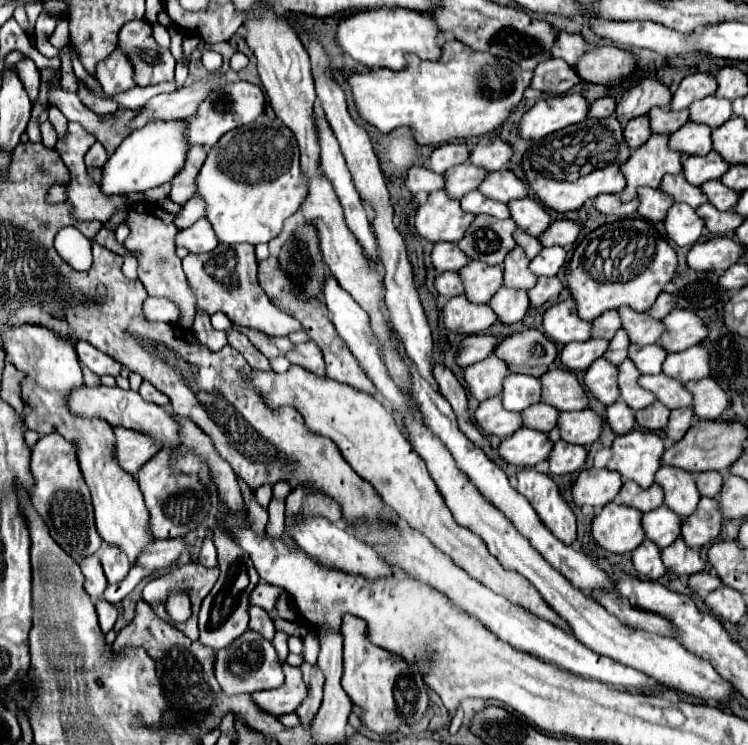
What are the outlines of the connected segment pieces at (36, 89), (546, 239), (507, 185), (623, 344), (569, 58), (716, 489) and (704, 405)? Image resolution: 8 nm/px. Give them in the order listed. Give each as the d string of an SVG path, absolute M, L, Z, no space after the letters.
M24 57L22 61L18 61L14 65L14 73L20 77L32 103L36 103L38 95L40 95L40 73L38 73L38 67L34 65L34 61L30 57Z
M562 219L562 221L554 221L540 237L542 245L544 247L552 247L552 245L572 245L578 235L582 231L582 225L576 223L576 221L570 221L570 219Z
M494 171L490 173L484 183L480 185L480 191L496 201L508 203L512 199L524 199L528 197L528 187L522 179L518 179L512 171Z
M618 329L614 339L610 341L610 347L608 347L608 353L604 353L604 357L614 363L614 365L620 365L626 357L628 357L628 347L630 347L630 339L628 339L628 333L624 329Z
M558 31L550 55L564 59L568 65L574 65L578 61L580 53L584 53L584 51L586 51L586 43L580 35L570 35L570 33Z
M706 471L706 473L700 473L698 479L698 489L704 497L716 497L722 489L722 483L724 483L724 477L722 473L716 473L716 471Z
M712 377L688 381L686 387L694 395L694 413L700 419L718 419L730 405L726 391Z

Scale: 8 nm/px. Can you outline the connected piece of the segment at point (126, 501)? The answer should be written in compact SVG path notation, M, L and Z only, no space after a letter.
M12 325L6 327L2 343L6 361L12 363L18 371L26 373L26 379L20 383L22 401L28 405L28 415L24 413L24 425L38 435L60 433L72 445L76 445L76 459L90 487L92 505L96 505L94 515L98 533L106 543L118 545L134 565L144 545L154 539L148 533L148 509L134 477L116 465L112 453L112 427L100 417L78 417L68 409L70 393L84 387L84 375L72 339L62 337L42 325Z

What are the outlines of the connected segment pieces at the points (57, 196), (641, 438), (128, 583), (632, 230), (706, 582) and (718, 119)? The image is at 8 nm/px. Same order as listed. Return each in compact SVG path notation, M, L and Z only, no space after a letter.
M56 183L50 187L48 195L46 195L46 203L64 203L66 201L66 185L62 183Z
M634 429L614 439L614 455L608 469L618 471L624 479L632 479L646 489L654 483L654 475L662 465L664 451L664 439L658 433Z
M138 566L132 567L132 569L128 571L128 575L126 575L120 583L114 583L114 585L108 585L108 587L106 587L106 591L104 591L104 599L106 599L108 603L112 603L112 605L120 603L120 601L122 601L122 599L124 599L124 597L126 597L138 583L140 583L142 577L151 574L152 572L138 569Z
M620 219L588 233L574 249L568 265L566 283L578 303L578 315L594 321L604 311L628 305L636 311L648 311L664 285L672 281L678 267L678 255L668 239L646 219Z
M710 571L694 573L694 575L690 575L690 577L688 577L688 587L690 587L692 591L700 593L700 595L706 595L706 593L710 593L710 591L718 589L720 585L722 585L720 577L718 577L718 575L714 575L714 573L710 573Z
M710 95L710 97L704 97L700 101L694 101L690 105L690 121L696 121L696 123L706 123L710 125L712 129L720 127L724 121L728 121L732 117L732 101L728 99L722 99L722 97L716 97L716 95Z

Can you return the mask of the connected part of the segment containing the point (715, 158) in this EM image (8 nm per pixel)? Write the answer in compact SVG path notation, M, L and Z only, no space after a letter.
M710 151L704 157L690 155L684 159L684 177L692 185L702 185L710 179L720 179L730 169L730 163L724 161L716 151Z

